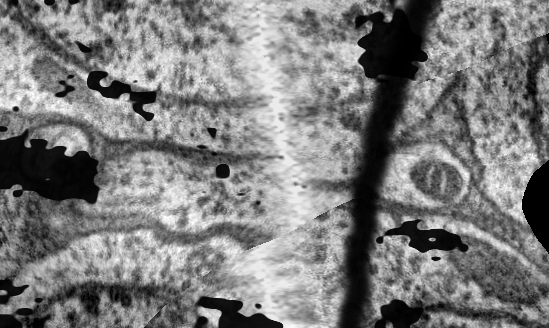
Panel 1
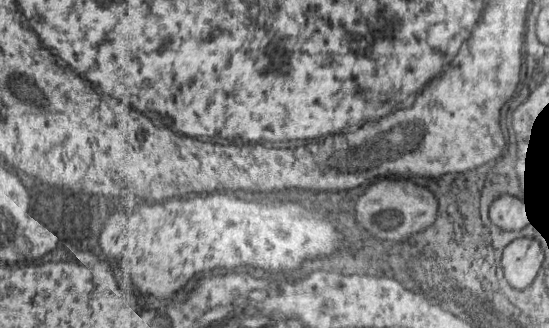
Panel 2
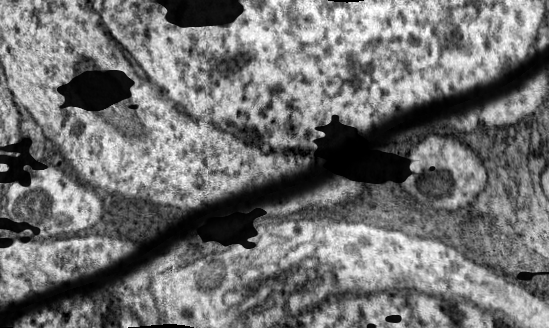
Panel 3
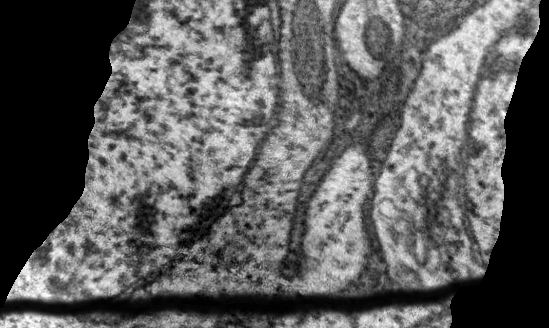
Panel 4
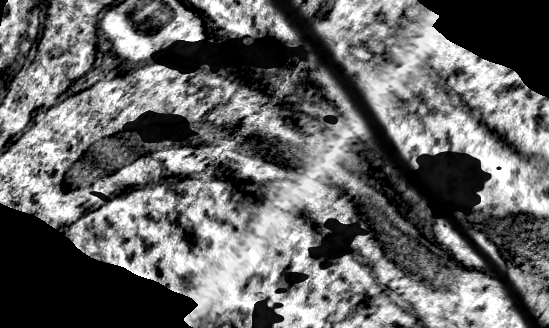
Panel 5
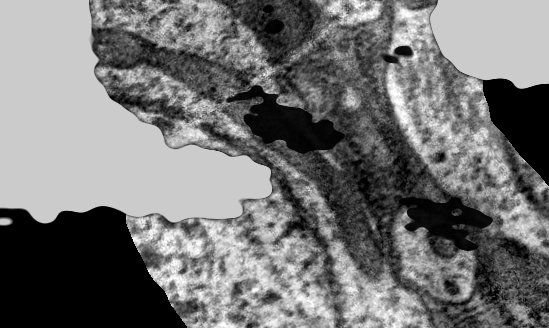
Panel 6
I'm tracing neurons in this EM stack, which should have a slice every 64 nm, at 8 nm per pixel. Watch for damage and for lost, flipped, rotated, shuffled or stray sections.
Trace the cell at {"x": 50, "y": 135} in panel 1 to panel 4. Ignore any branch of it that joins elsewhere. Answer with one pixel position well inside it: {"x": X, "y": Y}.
{"x": 369, "y": 28}

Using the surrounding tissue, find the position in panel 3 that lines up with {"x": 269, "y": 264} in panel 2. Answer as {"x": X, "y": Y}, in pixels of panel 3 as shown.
{"x": 316, "y": 217}

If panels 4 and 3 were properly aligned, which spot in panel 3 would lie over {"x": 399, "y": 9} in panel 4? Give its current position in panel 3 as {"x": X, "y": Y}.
{"x": 464, "y": 207}

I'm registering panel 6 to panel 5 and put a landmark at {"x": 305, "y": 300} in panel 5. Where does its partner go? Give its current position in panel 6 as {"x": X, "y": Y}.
{"x": 260, "y": 253}

